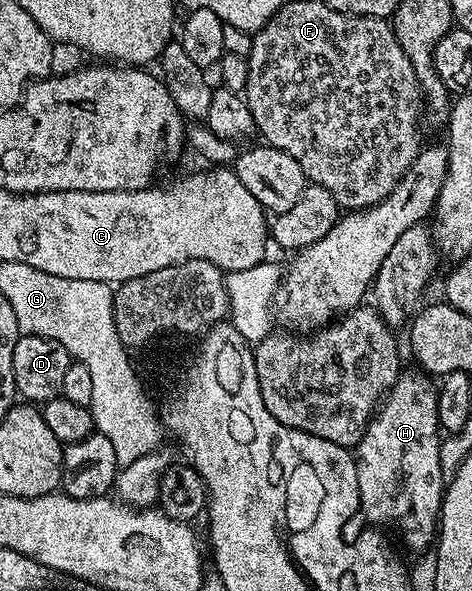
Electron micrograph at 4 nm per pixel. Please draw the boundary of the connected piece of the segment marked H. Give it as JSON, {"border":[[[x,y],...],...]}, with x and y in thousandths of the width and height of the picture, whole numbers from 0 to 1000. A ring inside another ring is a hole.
{"border":[[[850,629],[750,755],[750,772],[763,832],[761,873],[771,873],[782,890],[814,898],[833,895],[860,927],[890,939],[913,931],[928,909],[945,804],[932,790],[936,728],[919,645],[903,629],[879,629]]]}

